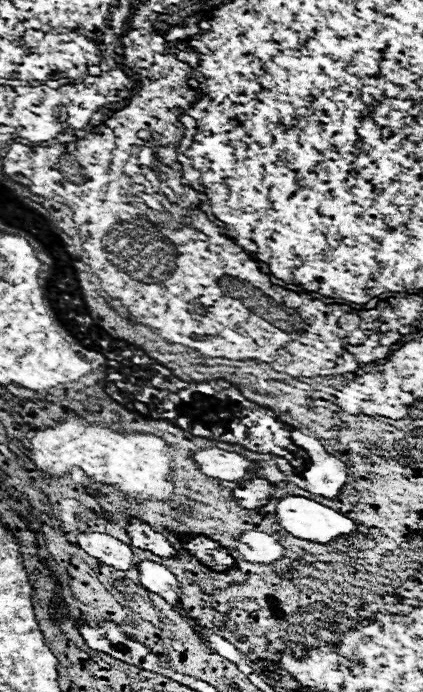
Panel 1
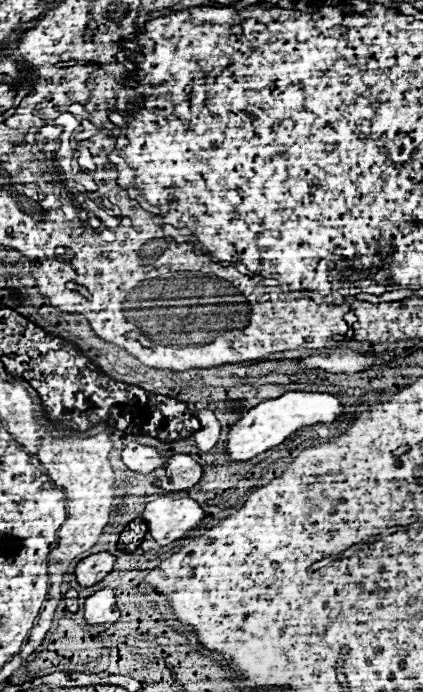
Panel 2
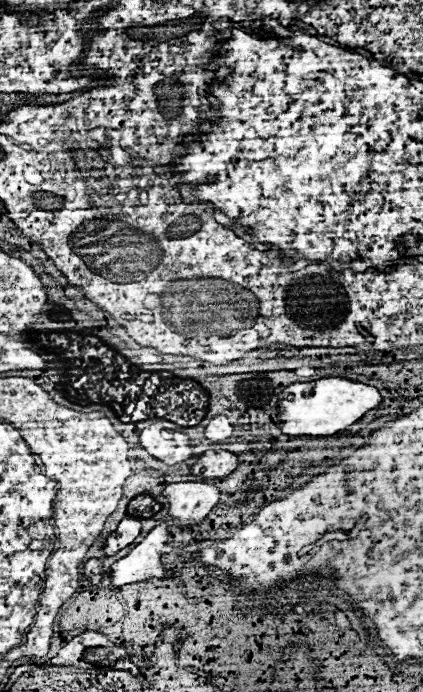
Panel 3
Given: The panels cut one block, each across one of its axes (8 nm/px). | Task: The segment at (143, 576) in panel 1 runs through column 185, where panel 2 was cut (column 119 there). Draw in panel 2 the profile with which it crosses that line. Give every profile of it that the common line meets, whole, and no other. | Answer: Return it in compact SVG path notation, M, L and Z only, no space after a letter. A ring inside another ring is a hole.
M110 586L88 596L86 602L84 602L86 622L90 626L92 624L114 624L120 618L120 610L116 610L114 598L116 598L116 592Z

